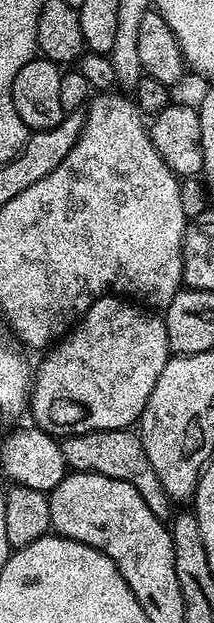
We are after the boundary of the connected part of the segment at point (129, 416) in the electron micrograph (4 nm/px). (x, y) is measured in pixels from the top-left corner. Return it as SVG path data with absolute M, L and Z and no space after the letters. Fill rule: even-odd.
M102 295L44 355L47 356L40 361L39 367L37 363L33 371L33 382L29 388L29 415L35 418L33 423L36 428L54 437L66 437L90 431L130 428L142 415L149 401L149 393L153 393L153 385L157 385L157 377L161 377L161 369L165 369L173 352L167 330L158 314L118 295Z

